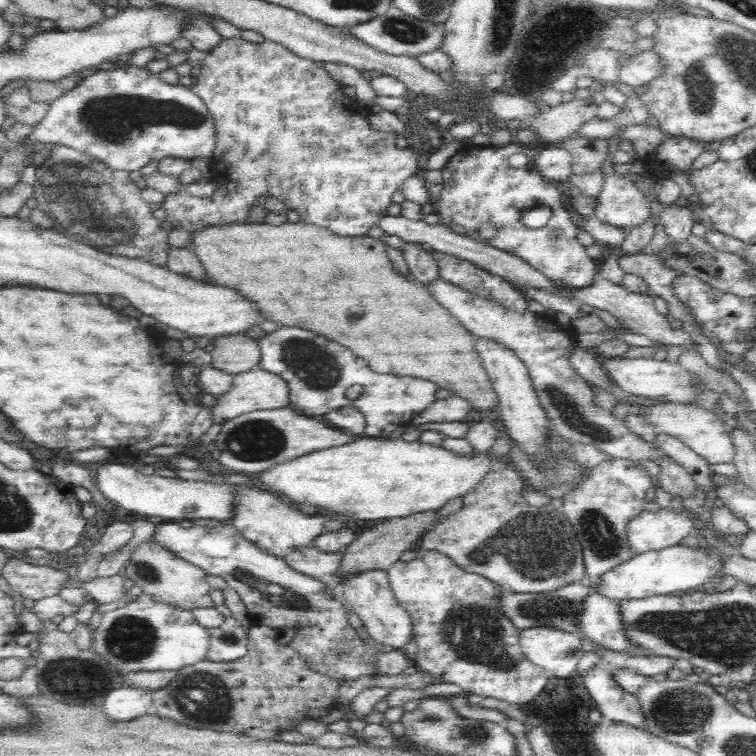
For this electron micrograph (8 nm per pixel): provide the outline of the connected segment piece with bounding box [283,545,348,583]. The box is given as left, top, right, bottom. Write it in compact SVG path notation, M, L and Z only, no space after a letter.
M309 545L292 553L288 552L283 560L292 570L325 583L328 582L328 577L334 575L342 566L346 550L348 547L339 552L324 553L314 545Z

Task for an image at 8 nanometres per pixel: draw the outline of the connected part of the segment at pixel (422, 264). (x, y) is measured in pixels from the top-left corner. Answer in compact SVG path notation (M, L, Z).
M406 242L400 251L408 265L410 278L420 283L438 278L438 265L429 249L415 242Z

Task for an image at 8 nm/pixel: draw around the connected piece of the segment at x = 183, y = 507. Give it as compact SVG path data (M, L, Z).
M103 461L96 470L94 485L102 496L113 505L118 504L124 510L135 515L149 516L169 522L181 520L196 520L211 518L212 520L226 520L232 518L232 487L228 484L184 480L176 477L162 477L153 474L143 474L137 465L122 462Z

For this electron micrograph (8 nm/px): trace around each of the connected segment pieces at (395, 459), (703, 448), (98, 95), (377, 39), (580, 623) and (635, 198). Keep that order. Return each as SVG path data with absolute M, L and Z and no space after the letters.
M358 438L350 444L322 448L292 460L284 460L258 472L254 477L257 484L264 484L268 490L292 506L314 506L336 513L343 520L384 520L411 515L416 512L439 510L448 500L470 492L484 478L490 466L488 455L458 456L454 452L446 452L444 448L420 444L420 442L404 442L404 440L378 440L378 438Z
M640 398L637 399L637 402L644 420L654 425L658 433L664 433L681 440L709 463L732 462L734 445L732 445L731 435L727 433L728 430L712 409L708 410L691 402L668 402L656 398L646 400Z
M128 65L117 70L98 70L88 80L81 80L74 88L49 103L46 117L33 128L16 147L26 144L62 145L88 155L106 168L125 173L136 172L152 160L168 157L192 161L199 156L210 157L214 148L213 121L201 99L190 88L164 84L146 68Z
M392 4L383 15L351 28L349 33L379 52L391 54L391 56L418 58L426 53L442 51L445 22L430 22L413 18Z
M591 593L583 602L582 611L576 616L579 636L593 640L604 648L648 656L638 647L632 647L624 635L620 621L619 604L599 593Z
M612 165L601 168L603 188L598 198L598 204L595 204L593 211L595 217L602 222L616 226L624 226L628 229L640 224L648 214L650 214L649 198L644 192L624 174L617 173Z

